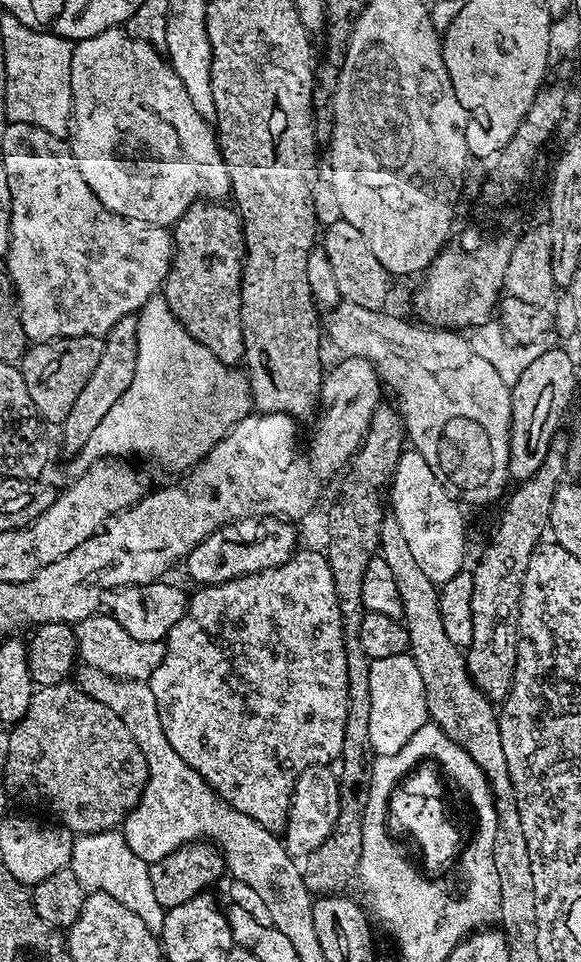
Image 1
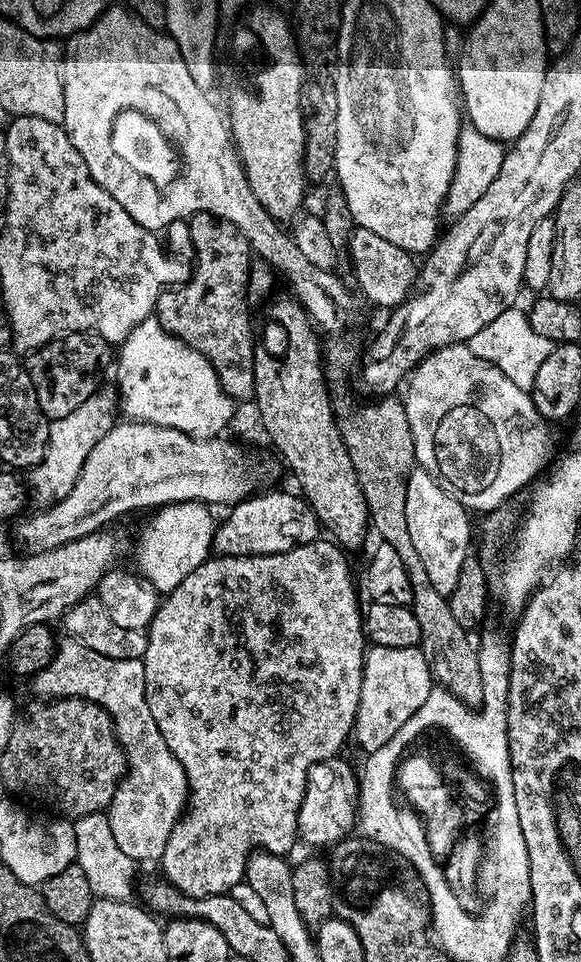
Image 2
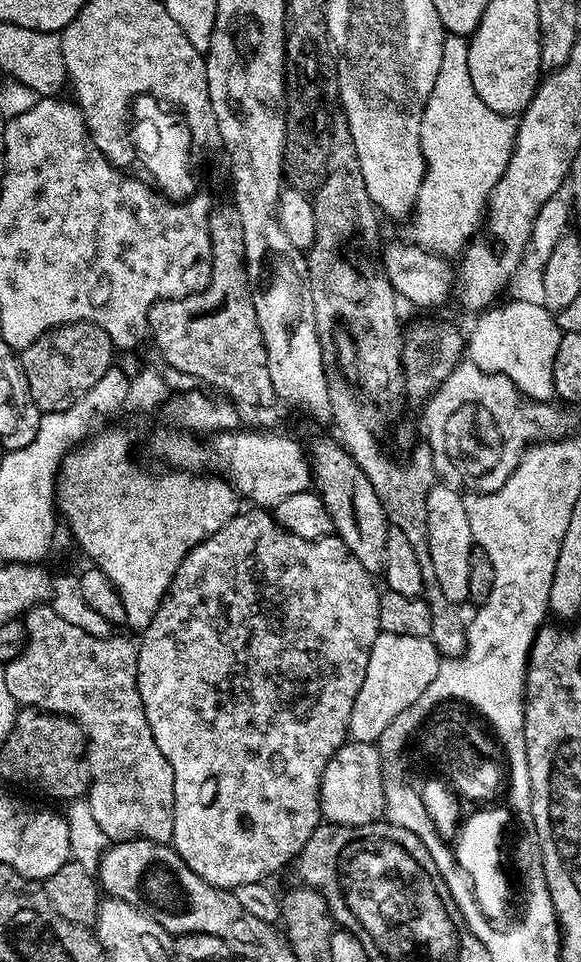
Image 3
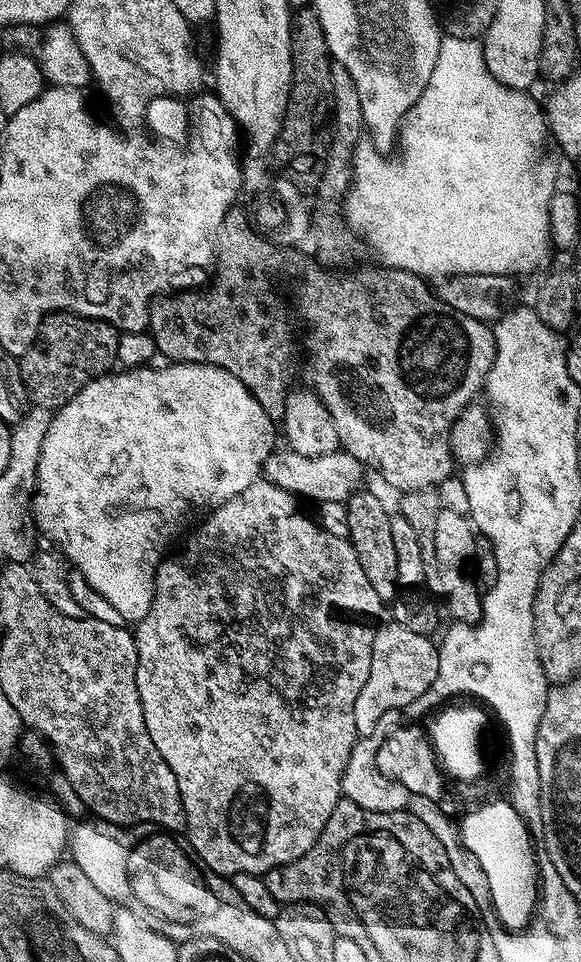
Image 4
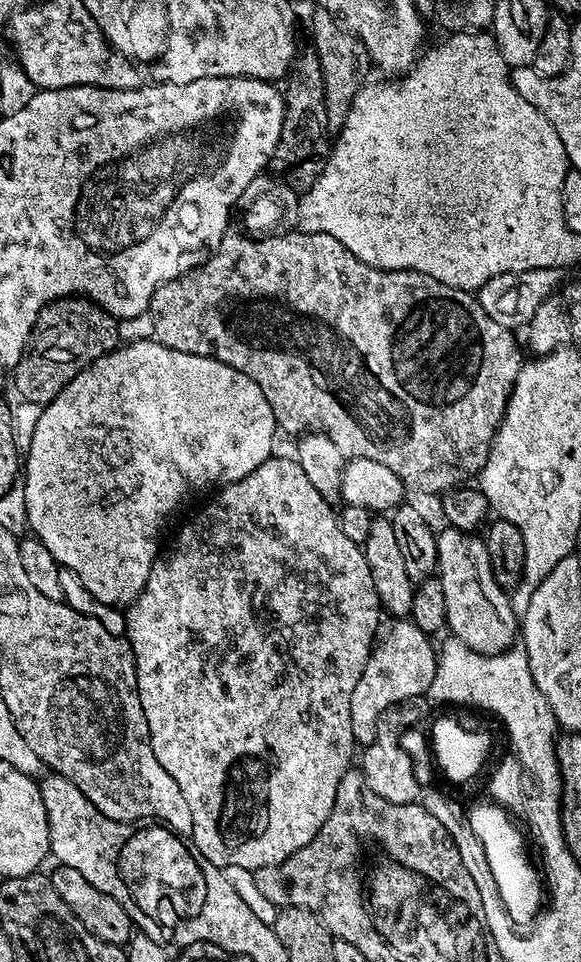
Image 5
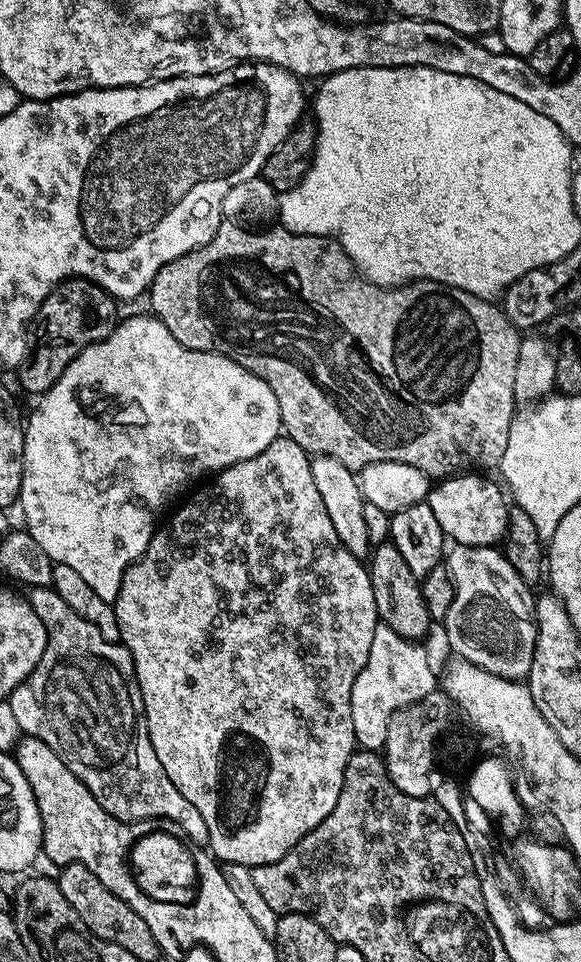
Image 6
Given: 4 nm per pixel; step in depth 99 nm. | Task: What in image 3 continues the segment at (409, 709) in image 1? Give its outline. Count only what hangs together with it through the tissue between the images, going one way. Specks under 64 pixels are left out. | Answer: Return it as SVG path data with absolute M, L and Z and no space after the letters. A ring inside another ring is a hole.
M381 632L370 650L366 666L366 678L362 678L362 690L354 698L354 710L350 714L348 735L351 739L376 744L382 730L410 706L422 698L422 690L434 682L442 657L427 636L407 636Z

